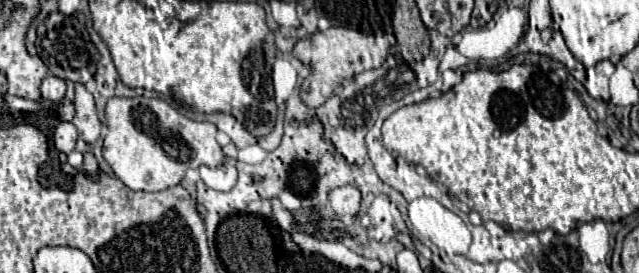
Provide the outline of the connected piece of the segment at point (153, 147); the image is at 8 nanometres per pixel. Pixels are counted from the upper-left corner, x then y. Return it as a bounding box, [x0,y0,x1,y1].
[103,98,225,192]

